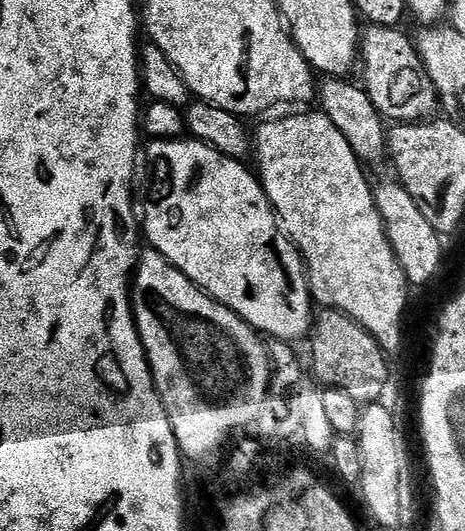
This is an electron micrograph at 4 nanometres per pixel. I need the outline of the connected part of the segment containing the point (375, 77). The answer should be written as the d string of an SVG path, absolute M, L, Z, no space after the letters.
M369 25L366 28L359 35L360 82L377 112L394 124L428 120L439 104L437 83L426 70L414 40L410 36L408 39L397 27Z

